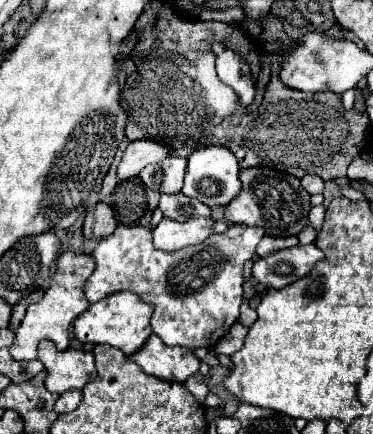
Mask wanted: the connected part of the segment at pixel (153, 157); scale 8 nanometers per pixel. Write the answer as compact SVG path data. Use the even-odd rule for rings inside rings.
M148 140L130 142L128 148L124 150L122 162L118 164L118 170L116 170L118 180L130 180L130 178L138 176L142 168L164 160L168 156L168 152L170 150L166 146L160 146L158 142L148 142Z

